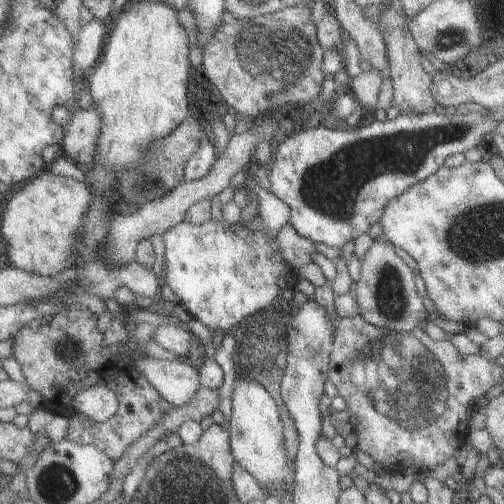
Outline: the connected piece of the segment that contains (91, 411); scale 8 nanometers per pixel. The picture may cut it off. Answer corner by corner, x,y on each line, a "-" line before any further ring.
100,384
80,390
69,404
76,413
98,423
115,416
119,408
116,394

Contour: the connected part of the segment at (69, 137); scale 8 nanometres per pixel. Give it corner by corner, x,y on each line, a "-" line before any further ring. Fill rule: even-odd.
96,106
86,110
77,107
71,111
70,120
60,142
61,154
84,168
90,168
97,150
102,116

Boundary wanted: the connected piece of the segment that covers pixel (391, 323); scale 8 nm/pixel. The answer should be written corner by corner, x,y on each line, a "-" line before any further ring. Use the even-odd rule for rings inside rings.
373,240
360,260
360,278
354,283
359,314
369,324
391,331
411,332
423,326
427,318
424,302
415,288
415,274
411,262
389,241

